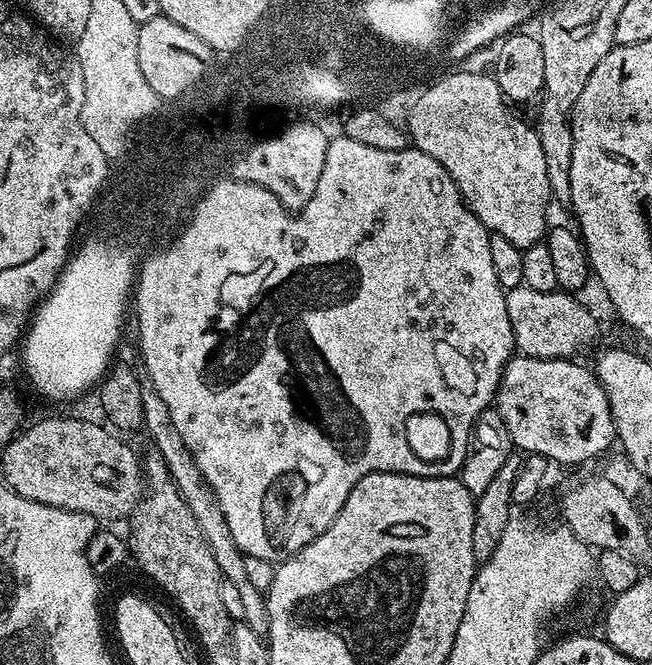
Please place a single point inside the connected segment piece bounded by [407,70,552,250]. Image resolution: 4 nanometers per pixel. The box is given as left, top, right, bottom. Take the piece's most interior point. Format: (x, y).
(495, 159)

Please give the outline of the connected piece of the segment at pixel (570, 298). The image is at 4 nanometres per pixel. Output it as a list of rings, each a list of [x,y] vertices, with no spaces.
[[[525,282],[504,293],[506,315],[510,318],[510,330],[514,334],[515,351],[530,358],[576,358],[596,340],[596,320],[579,304],[575,295],[559,290],[543,292],[531,288]]]

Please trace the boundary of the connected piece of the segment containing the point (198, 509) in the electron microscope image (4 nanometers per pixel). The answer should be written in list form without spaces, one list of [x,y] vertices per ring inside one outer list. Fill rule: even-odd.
[[[144,374],[140,376],[140,385],[142,386],[142,412],[144,414],[143,431],[145,433],[148,432],[148,436],[153,442],[153,449],[166,462],[172,480],[178,486],[183,500],[190,507],[190,512],[197,519],[199,528],[202,530],[209,546],[211,546],[211,552],[214,554],[221,577],[233,582],[234,586],[237,587],[238,594],[241,595],[244,616],[243,623],[246,623],[250,630],[253,630],[260,638],[263,640],[267,639],[270,632],[267,599],[263,591],[254,586],[250,578],[247,577],[245,556],[238,550],[237,543],[231,537],[230,526],[227,525],[226,518],[222,515],[216,495],[214,495],[212,488],[202,478],[201,471],[198,470],[193,455],[190,454],[189,448],[182,439],[182,434],[178,434],[178,430],[174,427],[174,421],[170,419],[170,410],[166,407],[166,402],[162,402],[158,390],[154,390],[154,382]]]

